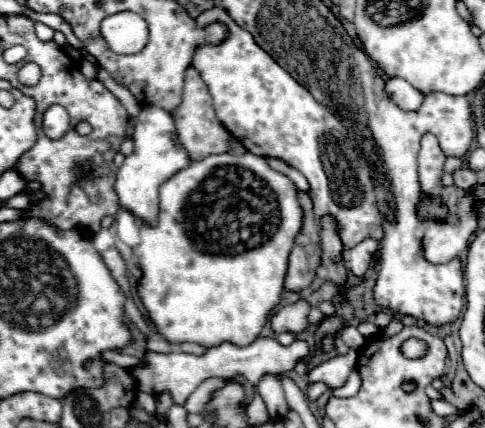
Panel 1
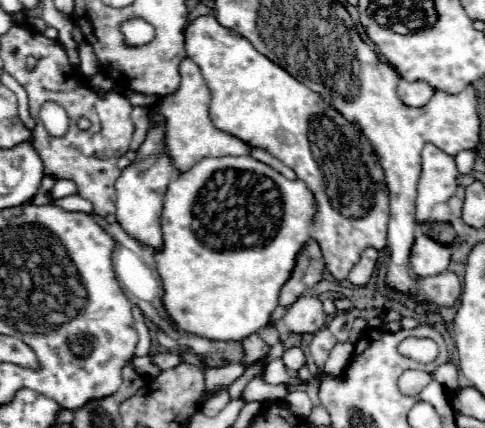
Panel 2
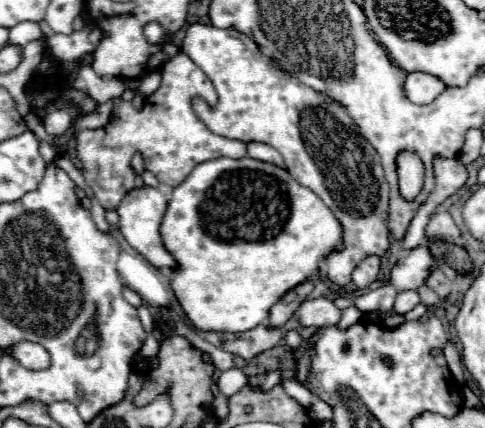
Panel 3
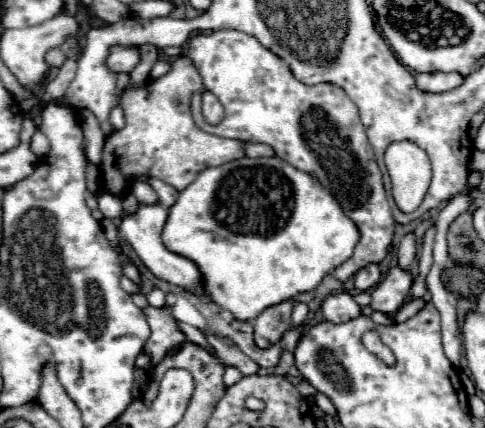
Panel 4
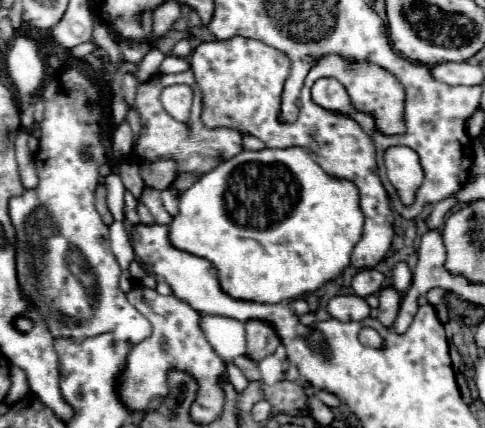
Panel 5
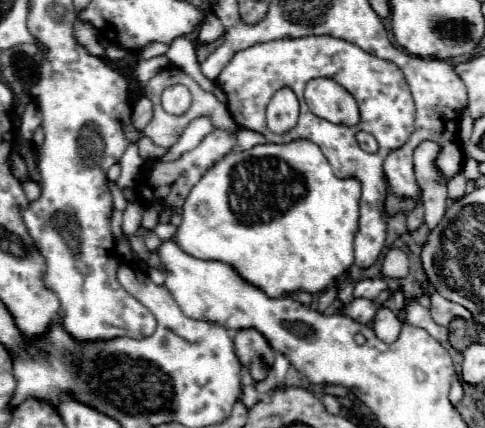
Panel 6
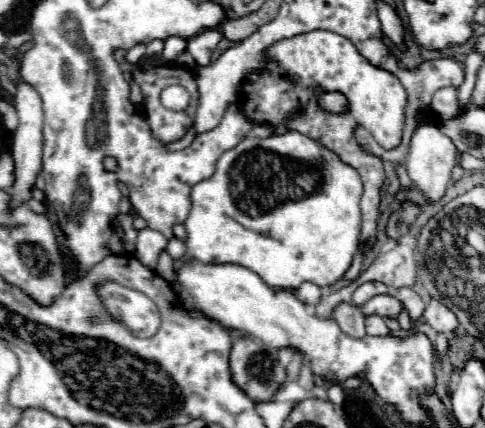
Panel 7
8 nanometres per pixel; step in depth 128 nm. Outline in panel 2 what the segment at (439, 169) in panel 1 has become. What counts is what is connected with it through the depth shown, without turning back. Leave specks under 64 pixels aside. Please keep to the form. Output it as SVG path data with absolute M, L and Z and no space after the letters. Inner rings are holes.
M426 144L422 150L422 176L416 198L416 222L428 222L432 206L438 202L448 202L456 188L458 168L454 158L446 152L440 152L434 144Z

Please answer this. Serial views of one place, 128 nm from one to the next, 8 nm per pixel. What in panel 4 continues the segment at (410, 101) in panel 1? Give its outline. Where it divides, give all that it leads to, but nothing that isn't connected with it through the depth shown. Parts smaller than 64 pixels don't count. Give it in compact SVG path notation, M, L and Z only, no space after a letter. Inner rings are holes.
M426 72L416 74L416 84L420 90L426 92L442 92L448 88L456 88L464 82L464 76L460 72Z

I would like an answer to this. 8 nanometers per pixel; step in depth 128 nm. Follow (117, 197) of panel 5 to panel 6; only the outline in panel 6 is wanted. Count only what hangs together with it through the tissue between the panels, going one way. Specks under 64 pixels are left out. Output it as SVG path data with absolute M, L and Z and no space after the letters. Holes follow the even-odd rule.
M130 202L122 216L124 216L122 230L124 230L128 236L140 230L140 224L142 224L142 206L140 206L138 202Z

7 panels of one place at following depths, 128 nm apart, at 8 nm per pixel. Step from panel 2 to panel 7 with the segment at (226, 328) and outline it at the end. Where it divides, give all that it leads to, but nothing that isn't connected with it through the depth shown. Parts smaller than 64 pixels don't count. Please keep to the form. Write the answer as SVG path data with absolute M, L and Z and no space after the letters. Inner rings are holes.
M288 130L284 134L274 134L270 138L258 138L258 136L246 136L244 140L240 140L234 148L226 150L216 164L216 172L208 178L198 182L192 188L192 210L190 216L186 220L186 248L190 252L190 256L194 260L206 262L206 264L240 264L252 272L256 272L270 288L284 288L284 290L296 290L302 282L314 282L318 286L332 286L336 284L344 272L350 268L352 264L352 256L358 250L360 244L360 232L362 232L362 218L360 218L360 200L362 200L362 180L360 174L356 172L356 168L352 168L350 164L342 162L338 154L334 154L332 150L324 148L318 140L312 140L296 130Z

